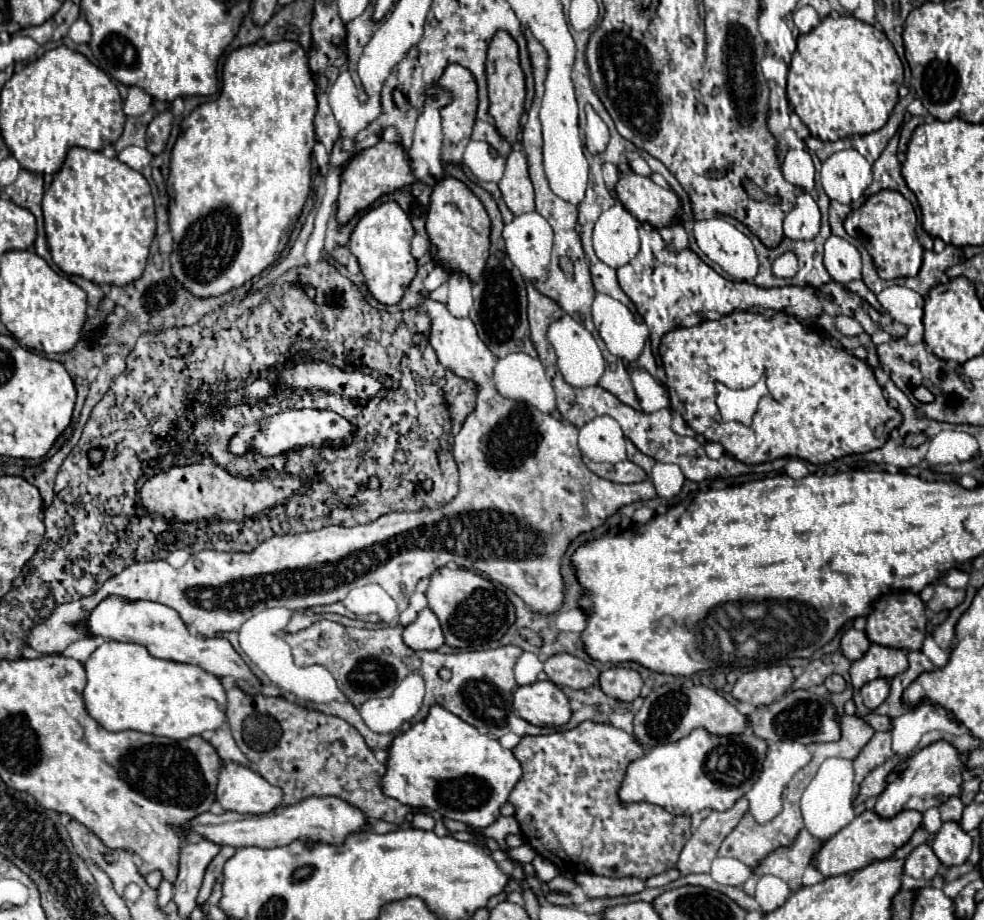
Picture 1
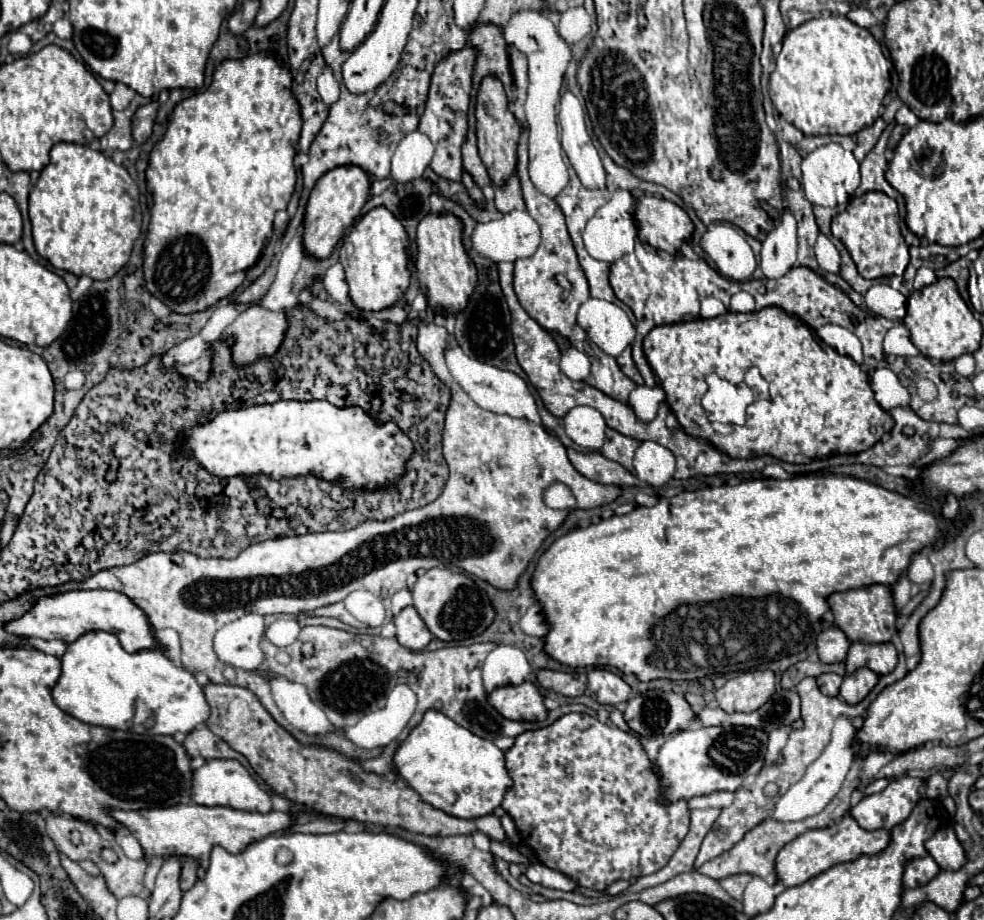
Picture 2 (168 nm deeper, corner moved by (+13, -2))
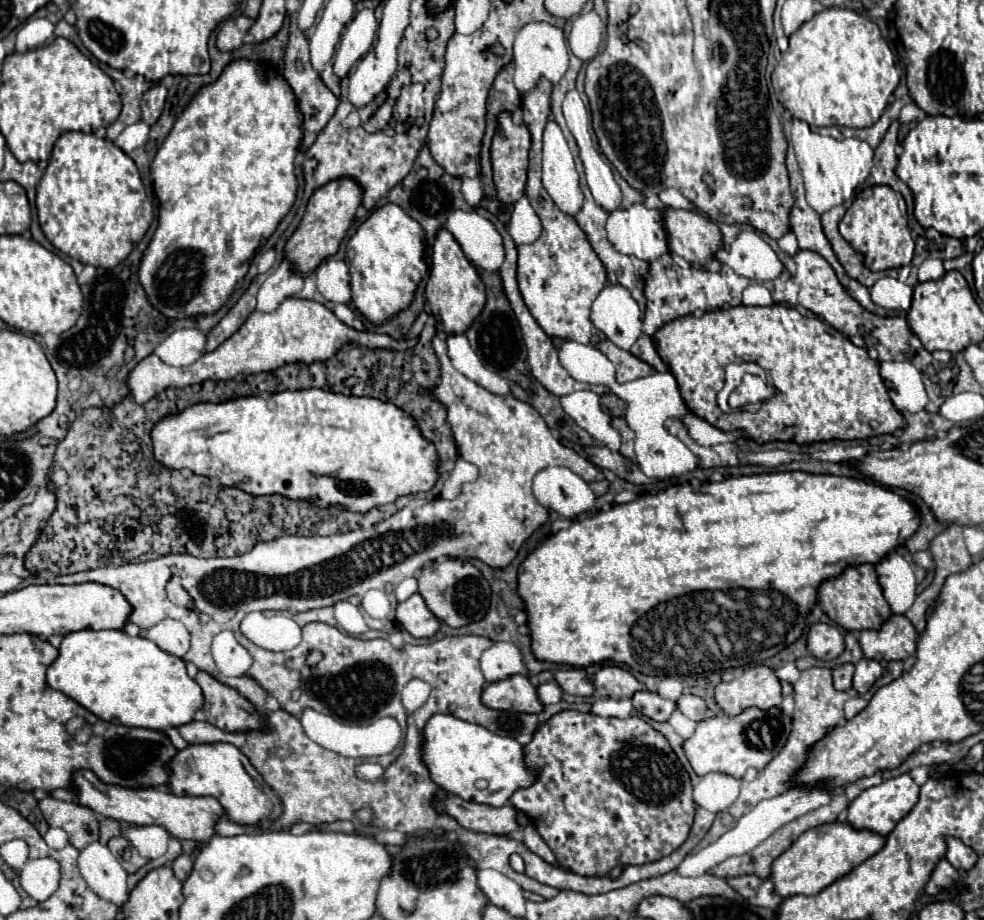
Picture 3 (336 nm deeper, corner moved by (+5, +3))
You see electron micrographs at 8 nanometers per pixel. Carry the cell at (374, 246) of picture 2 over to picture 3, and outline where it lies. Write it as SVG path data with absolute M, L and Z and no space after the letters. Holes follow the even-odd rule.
M385 204L373 210L351 236L345 256L351 274L351 300L367 320L383 324L411 304L417 284L427 272L427 264L423 262L423 236L421 226L397 204Z

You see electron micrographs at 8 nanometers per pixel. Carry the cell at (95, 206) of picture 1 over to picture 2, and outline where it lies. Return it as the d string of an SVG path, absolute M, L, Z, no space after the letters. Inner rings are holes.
M55 143L49 155L49 165L41 171L37 185L29 193L35 249L53 267L65 269L77 277L87 275L91 279L111 279L127 263L133 243L141 233L139 189L123 165L113 163L111 157L89 145Z

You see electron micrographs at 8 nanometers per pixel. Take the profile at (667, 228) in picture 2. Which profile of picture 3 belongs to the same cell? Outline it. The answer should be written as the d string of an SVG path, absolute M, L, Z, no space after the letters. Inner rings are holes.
M665 208L663 222L669 250L691 264L707 264L721 246L717 224L693 210Z

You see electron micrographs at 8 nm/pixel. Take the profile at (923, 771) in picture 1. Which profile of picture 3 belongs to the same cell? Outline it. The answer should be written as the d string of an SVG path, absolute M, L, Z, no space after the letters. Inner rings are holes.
M901 774L895 778L889 778L885 782L881 782L879 786L867 788L863 790L847 808L849 816L847 822L855 828L865 828L865 830L873 830L879 832L883 836L887 836L901 818L905 818L905 814L909 814L909 810L913 810L913 806L917 804L919 798L919 786L913 782L913 778L909 774Z

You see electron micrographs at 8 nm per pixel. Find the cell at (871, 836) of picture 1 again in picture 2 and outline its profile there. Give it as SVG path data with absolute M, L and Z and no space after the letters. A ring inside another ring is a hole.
M845 815L845 819L841 823L833 823L825 829L805 831L793 843L787 843L777 855L777 863L775 863L777 877L785 887L801 885L839 863L849 863L853 859L859 859L861 855L877 855L887 845L889 845L889 831L885 831L885 829L865 831L857 825L857 821L851 815Z

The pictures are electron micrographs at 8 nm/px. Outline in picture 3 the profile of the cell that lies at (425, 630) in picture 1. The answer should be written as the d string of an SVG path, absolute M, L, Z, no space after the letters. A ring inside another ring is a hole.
M419 594L397 606L397 620L415 638L431 638L439 630L439 620L427 610Z

